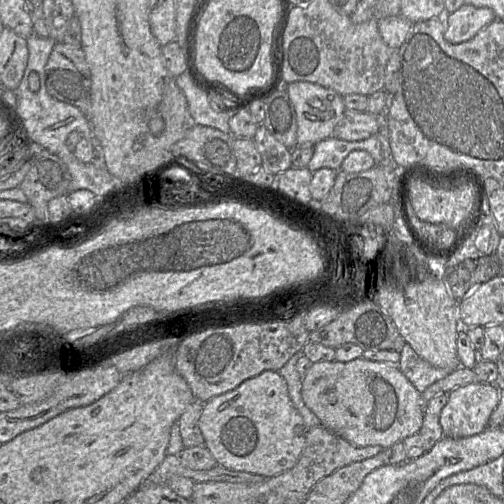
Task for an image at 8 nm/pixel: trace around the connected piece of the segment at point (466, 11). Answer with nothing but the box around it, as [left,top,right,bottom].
[444,3,495,44]

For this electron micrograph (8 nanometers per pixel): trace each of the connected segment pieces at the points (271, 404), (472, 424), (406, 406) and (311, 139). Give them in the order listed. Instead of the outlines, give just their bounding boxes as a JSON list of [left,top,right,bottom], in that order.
[[199,370,308,478],[439,382,500,438],[302,357,424,448],[285,81,346,146]]

